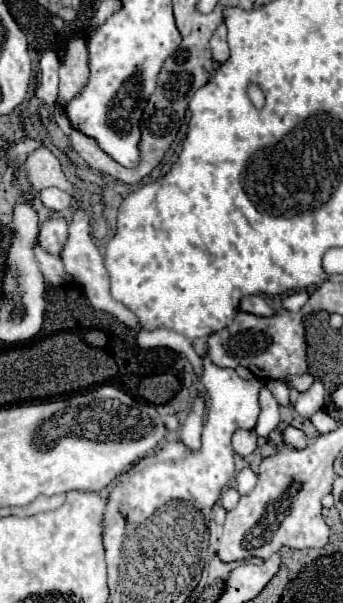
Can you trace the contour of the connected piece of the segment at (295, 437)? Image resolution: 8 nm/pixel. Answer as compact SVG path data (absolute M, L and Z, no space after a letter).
M294 426L282 428L280 434L282 434L282 440L284 440L286 446L298 448L298 450L306 448L306 446L308 446L308 440L310 440L310 438L304 434L304 430L298 430L298 428L294 428Z

